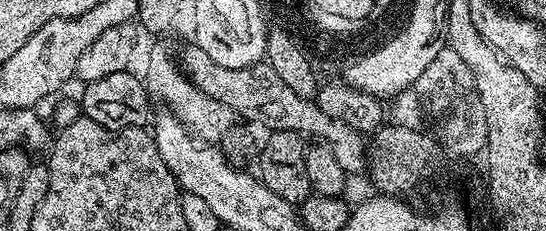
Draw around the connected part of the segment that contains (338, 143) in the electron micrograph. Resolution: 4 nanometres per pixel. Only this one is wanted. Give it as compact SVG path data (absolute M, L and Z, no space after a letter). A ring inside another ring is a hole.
M189 45L184 51L184 63L182 59L182 70L193 85L208 97L214 97L214 101L222 101L241 120L249 124L261 123L268 127L269 132L274 131L296 131L300 136L323 141L338 159L338 165L349 175L360 172L368 163L368 149L363 134L346 125L340 119L330 117L323 113L315 100L306 97L298 97L278 73L274 73L272 66L267 61L251 63L242 69L226 69L226 65L218 65L210 53L203 51L201 47Z

